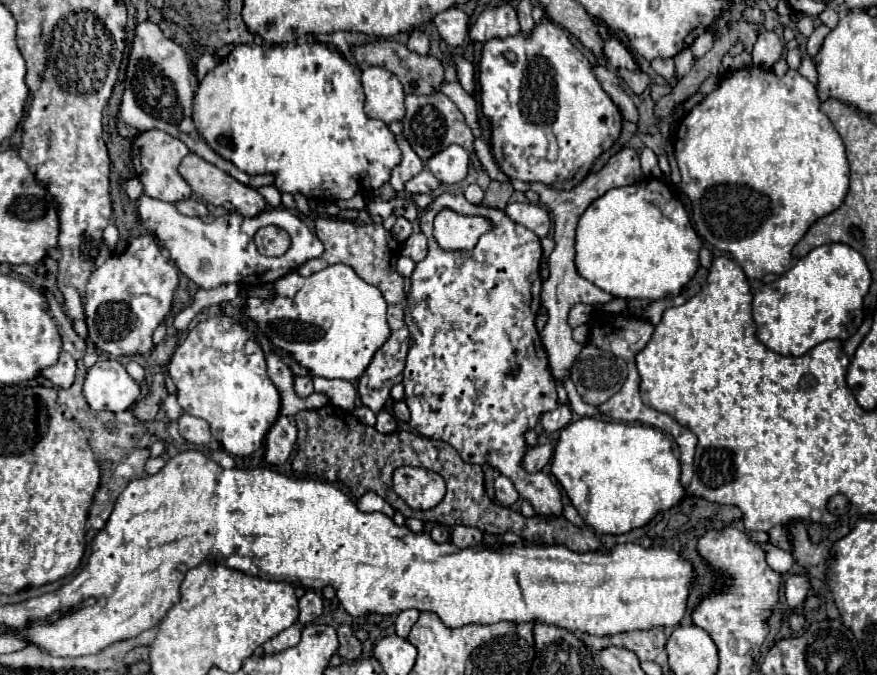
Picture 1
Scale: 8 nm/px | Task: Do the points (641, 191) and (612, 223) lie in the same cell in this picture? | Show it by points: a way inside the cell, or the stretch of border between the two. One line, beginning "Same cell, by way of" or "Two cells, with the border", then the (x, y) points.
Same cell, by way of (634, 221)

